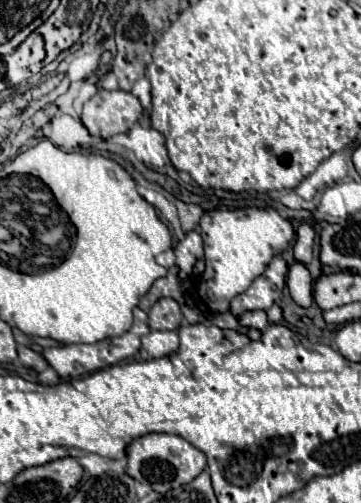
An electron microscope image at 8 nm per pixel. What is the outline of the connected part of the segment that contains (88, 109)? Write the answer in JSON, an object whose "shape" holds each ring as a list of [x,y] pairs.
{"shape":[[[97,91],[95,97],[91,97],[85,105],[83,105],[83,113],[81,113],[81,121],[87,127],[87,131],[91,135],[97,135],[101,139],[109,139],[113,135],[119,133],[127,133],[137,119],[141,117],[143,107],[139,103],[139,99],[127,91]]]}

